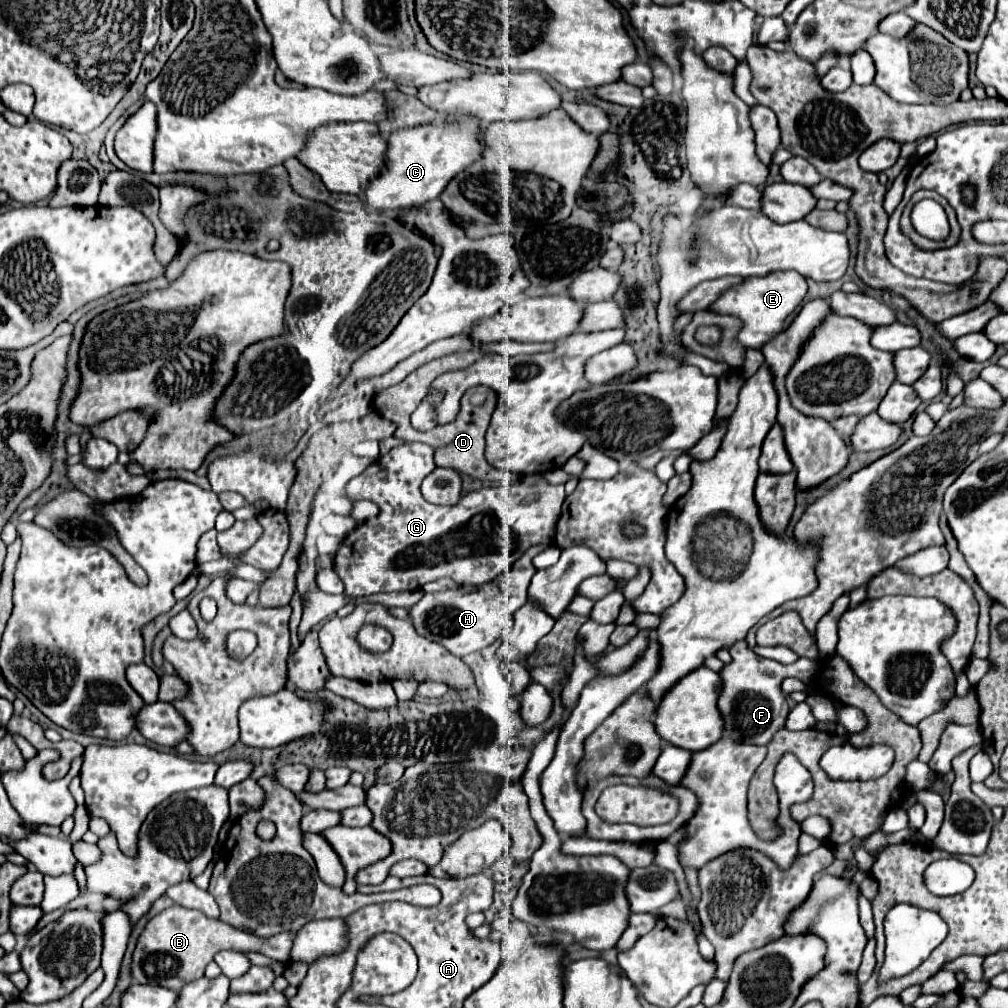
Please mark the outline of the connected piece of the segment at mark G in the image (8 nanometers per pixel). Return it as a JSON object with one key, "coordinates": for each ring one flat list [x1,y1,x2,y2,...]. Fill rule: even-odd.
{"coordinates":[[404,443,394,447,388,455,376,459,364,473,354,477,346,485,346,495,352,501,370,499,380,507,380,515,374,521,358,525,340,545,334,557,334,569,344,581,344,595,368,597,374,593,390,591,418,591,422,585,448,577,460,585,484,585,510,571,514,559,520,559,524,551,540,541,554,541,556,523,560,519,564,503,564,485,548,483,540,473,524,475,518,483,508,487,482,487,460,497,456,505,432,505,420,493,422,479,434,469,432,449,424,443]]}

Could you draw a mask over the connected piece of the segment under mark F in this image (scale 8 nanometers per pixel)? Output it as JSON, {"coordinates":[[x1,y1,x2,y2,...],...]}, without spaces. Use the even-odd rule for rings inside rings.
{"coordinates":[[738,641,730,647,732,663,720,673,724,677,724,689,720,695,720,711,726,725,726,735,736,741,746,741,752,745,768,745,776,731,780,731,788,717,786,695,782,693,780,683,786,677,798,677,804,683,810,683,818,672,820,663,800,657,792,665,782,665,772,659,764,659,756,653,750,653,746,641]]}

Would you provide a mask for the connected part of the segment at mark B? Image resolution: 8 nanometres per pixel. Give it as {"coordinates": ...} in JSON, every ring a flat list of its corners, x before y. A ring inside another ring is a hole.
{"coordinates":[[172,905,152,917,142,931,136,951,132,955,132,977,138,983,160,985,166,989,180,991,186,983,204,977,206,965,218,951,240,951,240,953,262,953,276,961,288,961,288,949,292,949,292,933,278,933,274,937,256,937,244,929,236,929,220,919,210,919,200,911]]}

